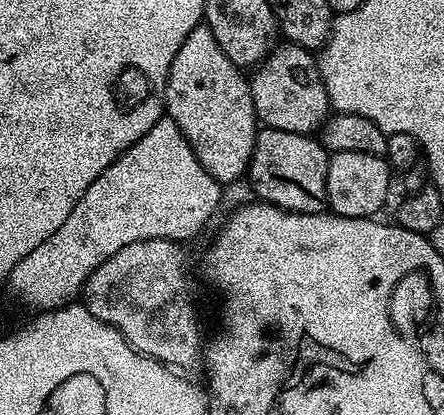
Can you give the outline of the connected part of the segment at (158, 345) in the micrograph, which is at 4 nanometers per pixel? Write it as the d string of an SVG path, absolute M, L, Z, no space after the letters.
M149 239L124 245L120 253L108 257L88 277L84 288L84 305L100 321L111 323L137 351L151 355L175 369L186 369L204 355L204 335L198 328L198 311L194 308L194 283L190 280L190 259L181 242L173 239Z

